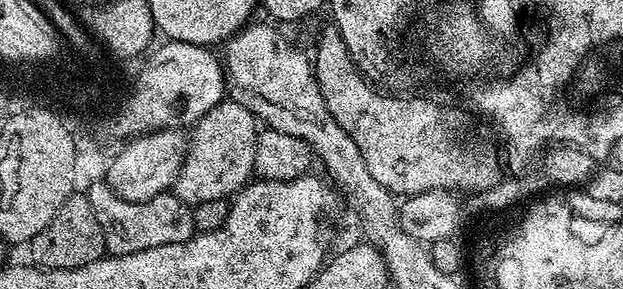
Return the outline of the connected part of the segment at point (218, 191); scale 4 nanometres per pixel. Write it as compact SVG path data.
M228 97L202 116L192 132L186 143L180 176L174 184L174 194L189 205L235 196L249 182L256 166L256 116Z

